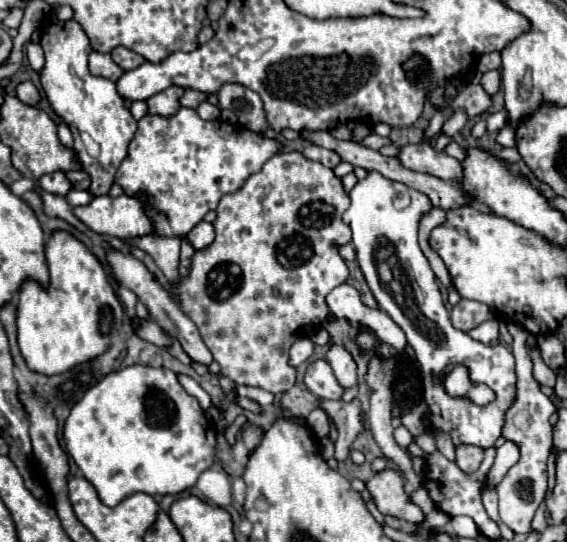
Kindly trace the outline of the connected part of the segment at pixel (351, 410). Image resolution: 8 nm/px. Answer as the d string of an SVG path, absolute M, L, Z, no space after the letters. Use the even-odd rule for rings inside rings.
M321 400L321 408L335 420L339 438L335 442L335 460L343 462L349 458L349 448L357 434L361 432L361 406L357 400L343 402L343 400ZM341 406L341 408L335 408Z

